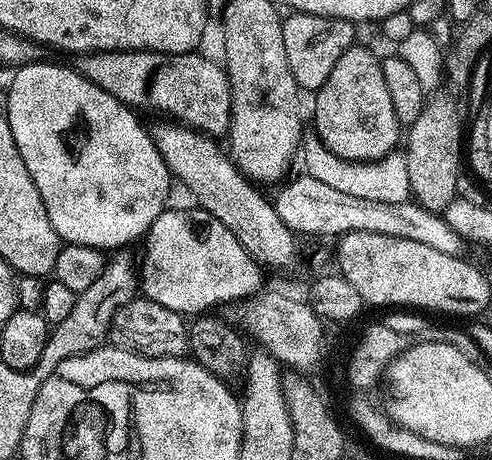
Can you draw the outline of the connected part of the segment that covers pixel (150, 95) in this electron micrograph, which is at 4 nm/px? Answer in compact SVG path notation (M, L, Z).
M200 51L180 52L179 54L171 54L170 52L83 52L76 57L75 67L79 75L87 78L91 82L95 82L95 86L99 86L99 90L107 90L107 94L111 94L111 98L115 98L121 104L128 104L134 110L142 110L141 108L151 108L155 112L166 112L166 117L172 118L174 121L180 122L190 128L196 128L198 132L206 133L214 138L221 138L228 133L229 119L231 118L231 90L229 89L229 76L225 73L224 67L220 63L217 64L213 60L208 60L205 56L200 56Z

